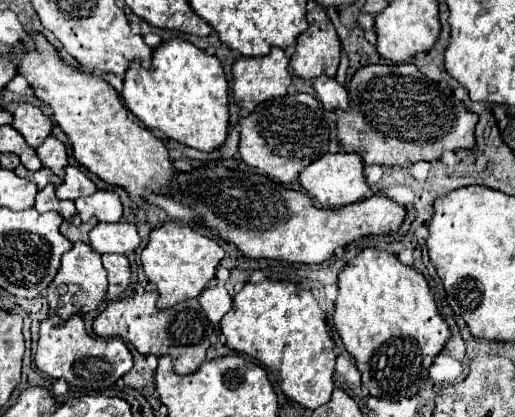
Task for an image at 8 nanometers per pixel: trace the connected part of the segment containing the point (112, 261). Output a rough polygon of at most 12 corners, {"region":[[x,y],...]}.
{"region":[[103,255],[109,273],[107,299],[117,299],[131,283],[125,255]]}

